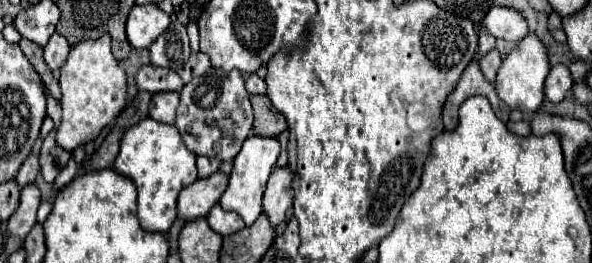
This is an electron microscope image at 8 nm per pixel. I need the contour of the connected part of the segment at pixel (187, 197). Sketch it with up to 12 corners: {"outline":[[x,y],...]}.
{"outline":[[217,170],[183,188],[177,202],[187,222],[207,216],[229,174]]}

